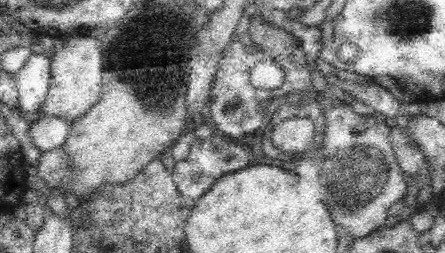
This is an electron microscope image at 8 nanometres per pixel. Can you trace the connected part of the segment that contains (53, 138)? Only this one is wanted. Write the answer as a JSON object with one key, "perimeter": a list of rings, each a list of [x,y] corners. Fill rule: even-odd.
{"perimeter":[[[38,115],[29,125],[28,138],[41,153],[62,148],[70,130],[70,122],[59,116]]]}

